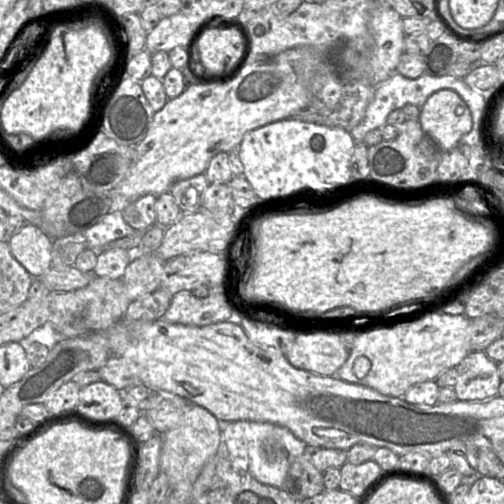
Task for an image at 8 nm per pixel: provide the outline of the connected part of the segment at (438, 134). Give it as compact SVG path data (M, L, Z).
M440 90L431 95L421 107L418 121L424 132L437 144L442 152L459 145L462 137L472 129L472 116L469 107L452 90Z

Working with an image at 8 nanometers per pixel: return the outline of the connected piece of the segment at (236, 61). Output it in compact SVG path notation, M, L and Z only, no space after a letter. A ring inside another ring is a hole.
M209 29L199 38L197 50L209 72L229 78L242 64L245 43L237 29Z

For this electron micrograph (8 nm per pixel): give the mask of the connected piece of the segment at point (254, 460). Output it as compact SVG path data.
M238 420L222 423L223 443L233 464L262 484L282 487L293 462L304 454L307 444L288 428L269 422Z

